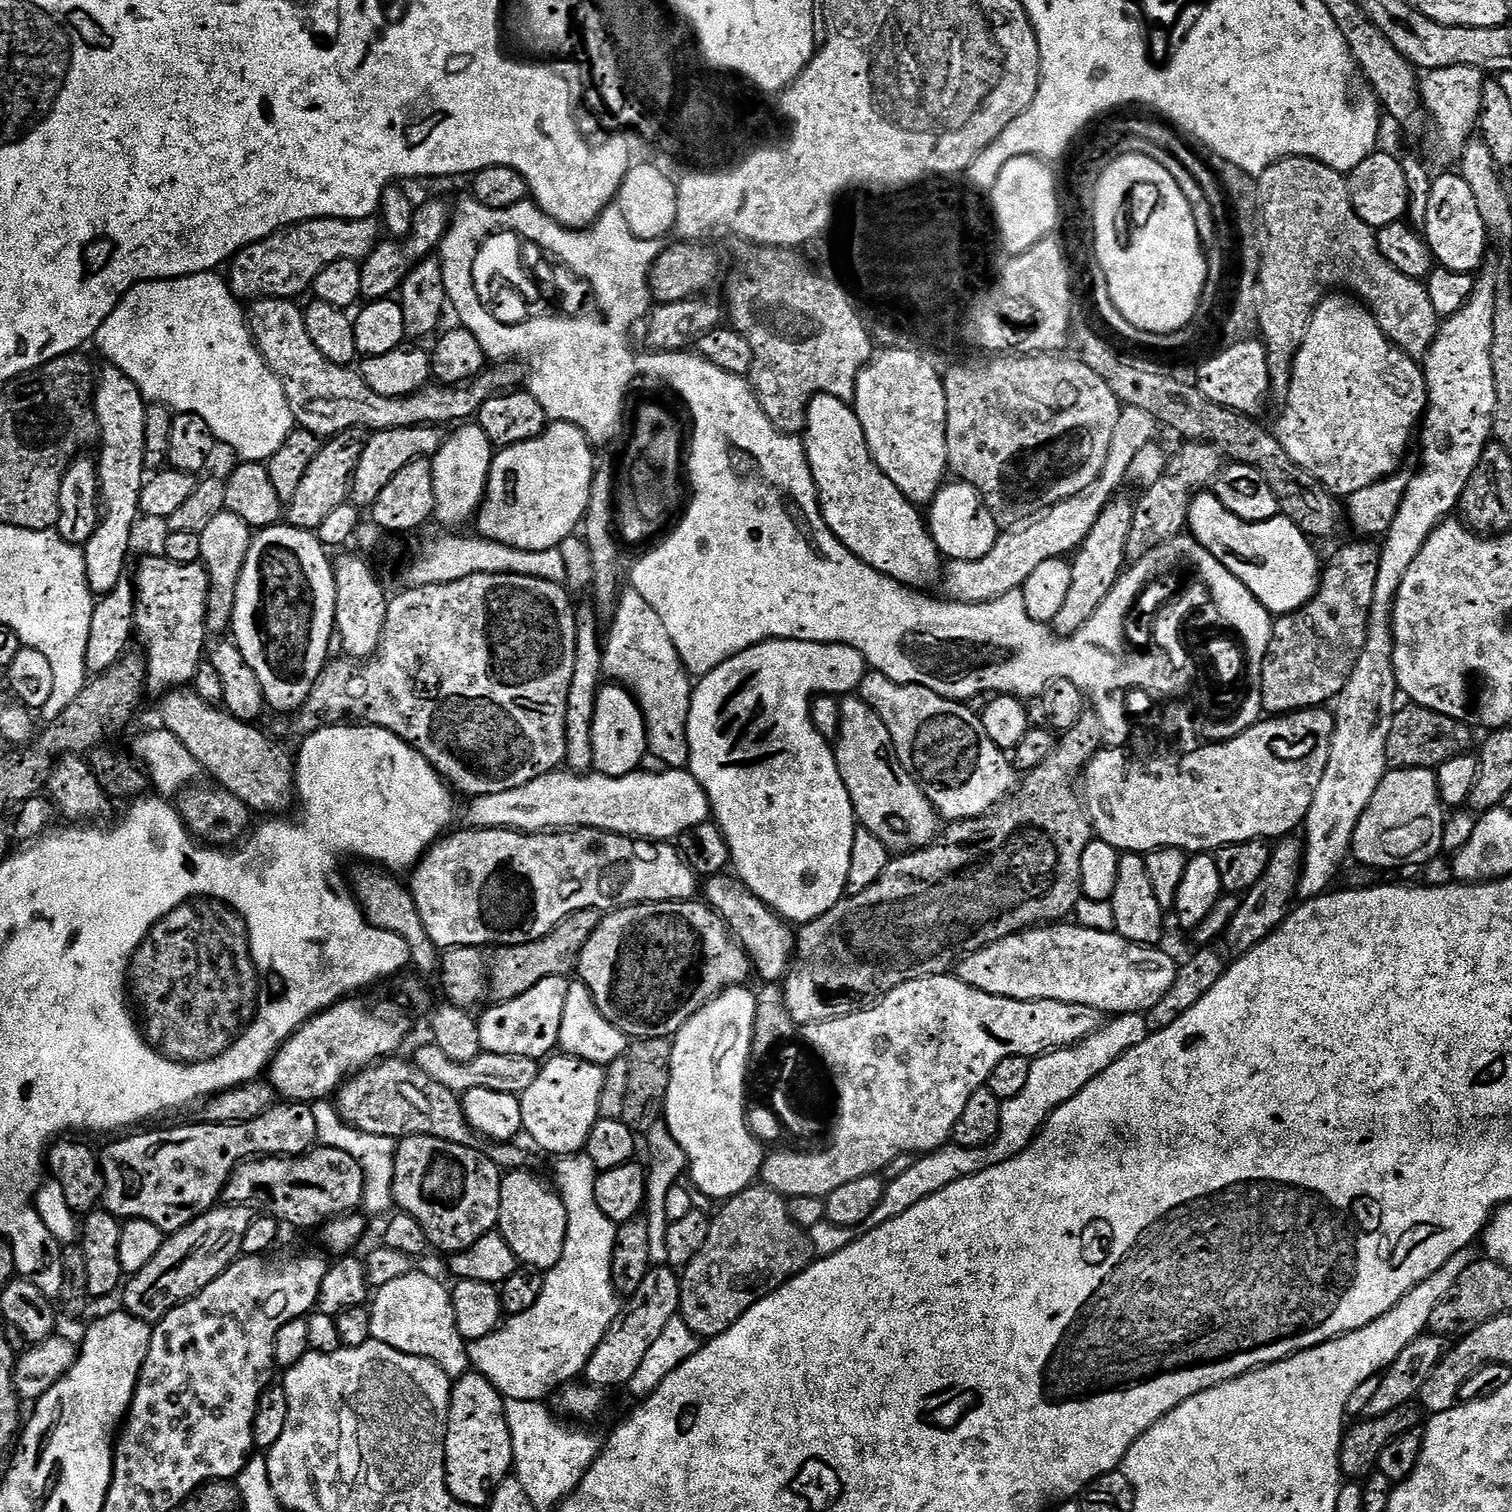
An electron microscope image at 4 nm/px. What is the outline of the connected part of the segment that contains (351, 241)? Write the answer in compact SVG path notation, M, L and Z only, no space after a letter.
M379 219L303 220L289 228L270 234L264 240L247 244L232 257L226 268L226 279L232 295L241 302L263 301L265 298L292 300L316 283L318 274L339 260L363 262L382 239Z

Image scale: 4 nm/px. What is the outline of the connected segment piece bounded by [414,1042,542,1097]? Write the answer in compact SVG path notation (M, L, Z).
M429 1042L425 1048L418 1049L414 1063L430 1078L457 1094L474 1090L475 1087L485 1087L487 1090L502 1091L503 1094L517 1097L530 1090L530 1086L534 1086L534 1078L538 1078L542 1067L541 1061L534 1056L494 1054L490 1050L481 1051L480 1055L470 1062L451 1061L435 1042Z

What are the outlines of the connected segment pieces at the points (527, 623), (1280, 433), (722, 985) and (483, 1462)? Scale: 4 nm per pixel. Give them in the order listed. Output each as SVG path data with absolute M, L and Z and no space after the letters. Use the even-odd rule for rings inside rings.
M478 573L466 578L458 578L456 582L422 586L421 588L405 587L404 592L394 595L388 601L388 613L382 630L382 638L375 656L369 656L361 662L351 658L333 659L324 665L322 674L314 682L306 702L295 713L292 728L299 734L311 734L322 726L336 726L341 721L363 722L368 726L384 728L393 732L399 740L405 740L411 748L421 752L428 763L440 773L441 777L457 793L465 792L468 798L488 794L500 794L506 790L526 786L536 778L555 772L565 763L566 754L566 682L572 676L575 666L575 618L574 601L568 597L563 583L543 580L538 577L523 576L518 573Z
M1328 294L1313 310L1312 320L1309 322L1302 344L1293 358L1292 376L1289 378L1286 399L1288 405L1280 416L1280 421L1274 427L1274 434L1282 442L1286 454L1297 464L1313 481L1319 482L1337 498L1347 498L1354 494L1354 490L1366 490L1374 482L1384 480L1401 467L1400 459L1408 448L1408 443L1413 443L1414 433L1421 423L1425 408L1428 407L1428 383L1424 380L1424 369L1407 351L1400 346L1394 346L1388 335L1380 329L1375 316L1359 299L1348 294Z
M695 899L671 900L670 902L658 902L657 904L631 904L625 908L613 908L611 912L601 915L600 925L593 927L588 934L588 941L580 955L578 976L584 985L590 990L594 998L597 1010L611 1022L614 1027L625 1033L633 1041L642 1039L669 1039L675 1037L680 1027L695 1014L701 1006L720 995L726 988L735 988L743 985L748 975L753 975L754 967L749 956L741 947L739 940L729 931L728 924L723 917L716 912L715 908L707 903L696 904Z
M469 1370L452 1386L452 1401L448 1407L448 1433L444 1443L444 1475L453 1498L480 1510L488 1504L492 1493L513 1471L510 1428L504 1413L505 1399L481 1372Z

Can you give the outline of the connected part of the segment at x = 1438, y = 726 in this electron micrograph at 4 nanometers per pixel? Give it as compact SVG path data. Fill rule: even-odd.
M1409 703L1408 708L1397 711L1390 726L1390 738L1386 738L1386 758L1389 769L1393 768L1431 768L1439 769L1441 764L1459 756L1469 755L1472 749L1473 729L1458 718L1438 714L1429 708L1419 708Z

